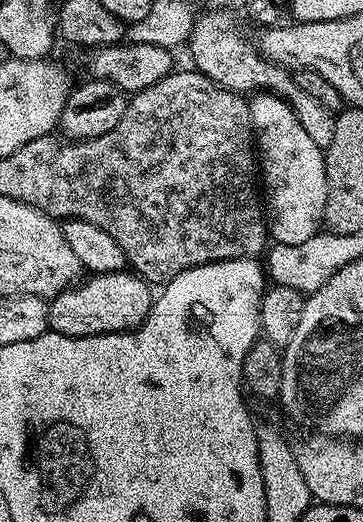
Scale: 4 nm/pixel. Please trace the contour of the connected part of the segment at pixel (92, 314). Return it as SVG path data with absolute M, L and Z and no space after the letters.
M124 269L106 274L90 273L88 277L70 286L68 290L61 290L48 303L49 330L52 333L68 338L124 334L143 324L153 306L155 294L149 291L152 290L150 283L140 274Z

